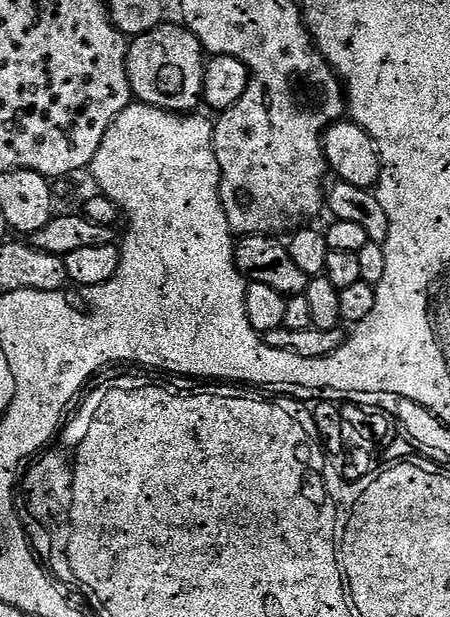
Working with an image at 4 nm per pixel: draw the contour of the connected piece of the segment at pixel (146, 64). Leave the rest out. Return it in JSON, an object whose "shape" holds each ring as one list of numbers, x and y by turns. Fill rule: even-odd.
{"shape":[[162,23,148,34,140,34,129,41,126,49,126,69,130,91,143,104,162,108,166,112,190,114,197,104,203,103,202,87,205,86,207,53,202,43,181,23]]}

